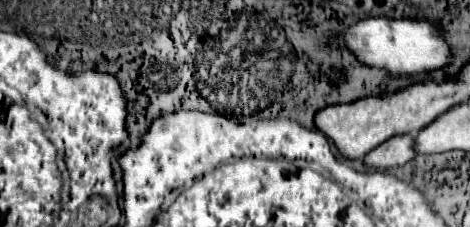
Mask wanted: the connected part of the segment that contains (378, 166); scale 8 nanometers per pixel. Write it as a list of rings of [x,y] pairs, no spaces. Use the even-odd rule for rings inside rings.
[[[395,136],[371,150],[363,162],[369,168],[375,170],[387,170],[387,168],[397,168],[407,164],[411,158],[415,158],[413,152],[413,138],[411,136]]]

